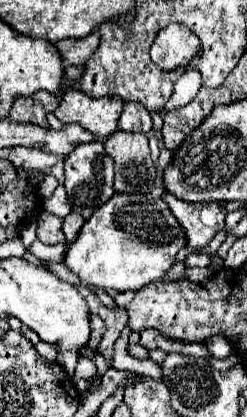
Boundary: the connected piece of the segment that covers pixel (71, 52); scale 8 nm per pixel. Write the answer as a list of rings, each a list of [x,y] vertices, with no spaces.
[[[95,28],[89,36],[79,38],[79,40],[61,40],[55,46],[59,48],[59,52],[67,64],[81,66],[93,56],[93,52],[99,46],[99,30]]]

